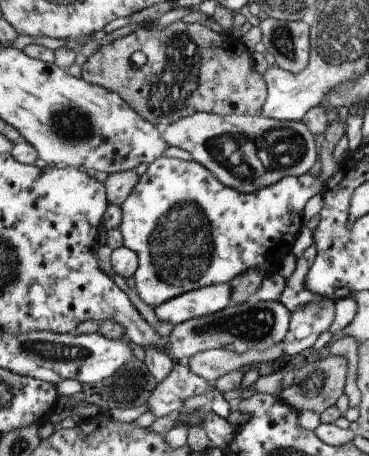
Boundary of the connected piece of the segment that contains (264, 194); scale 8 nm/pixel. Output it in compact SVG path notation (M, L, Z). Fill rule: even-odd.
M163 156L152 162L121 207L123 217L119 226L124 236L124 246L134 250L140 258L134 276L140 298L155 308L189 291L230 283L251 269L258 269L265 276L277 273L280 260L291 254L291 248L305 224L305 204L313 196L322 194L325 186L321 174L315 170L307 174L286 176L271 186L244 193L227 186L209 167L197 160L186 161Z

